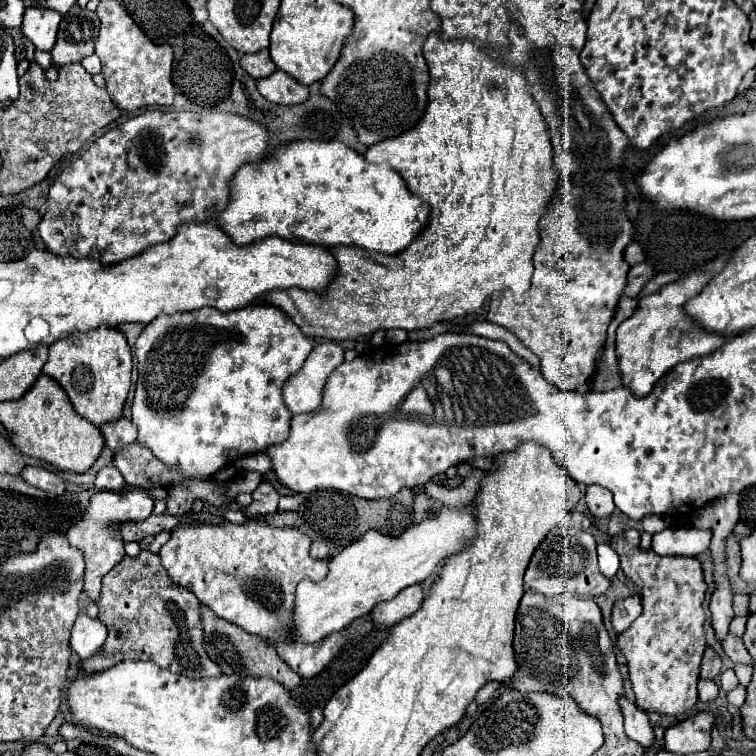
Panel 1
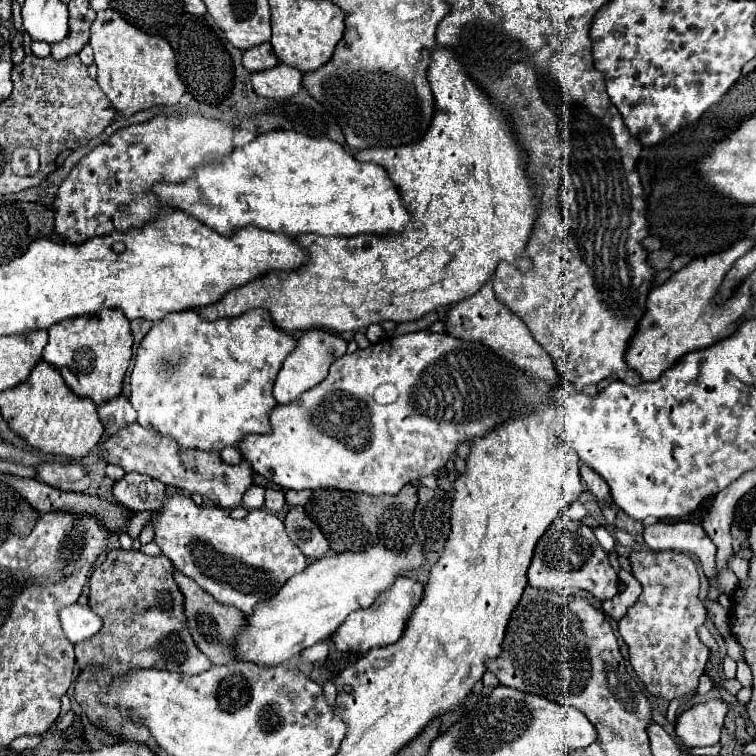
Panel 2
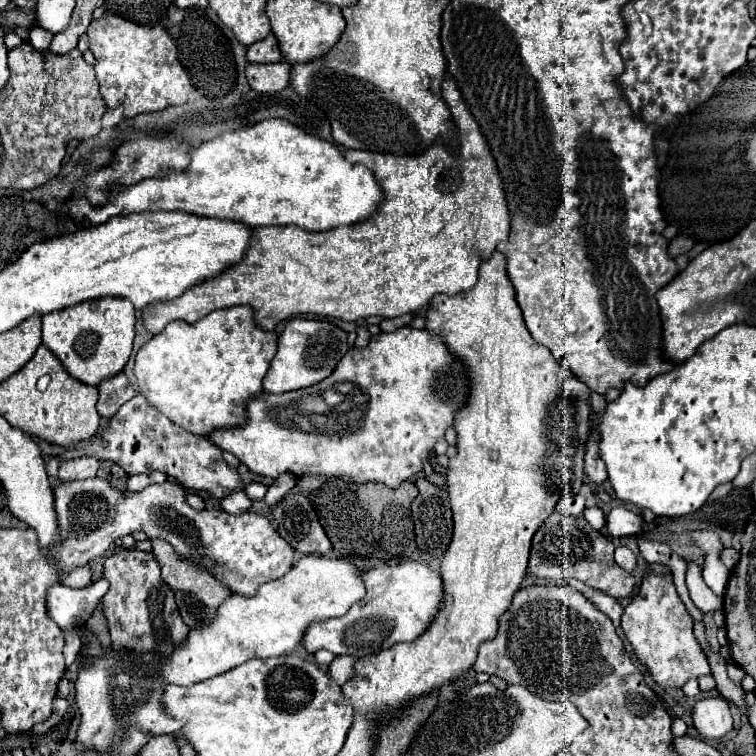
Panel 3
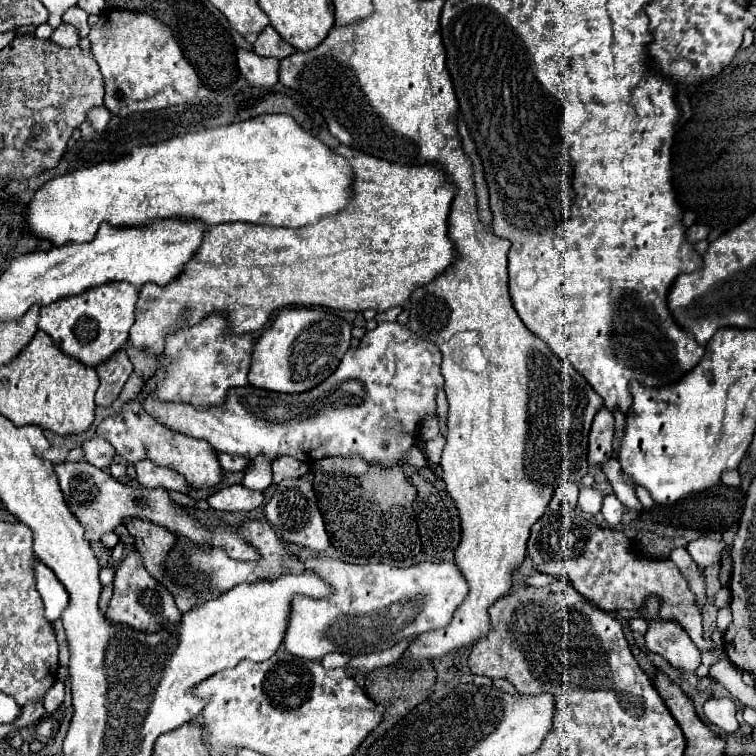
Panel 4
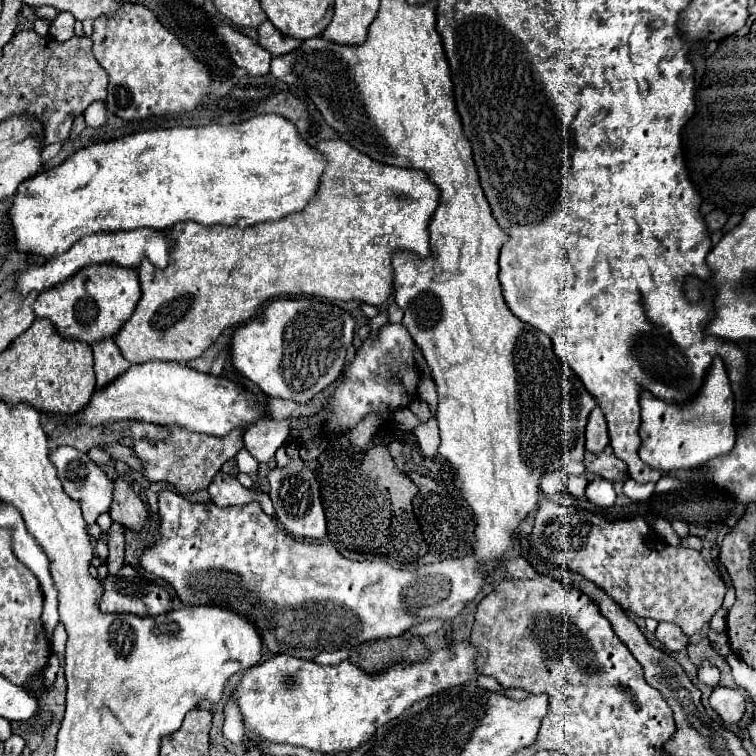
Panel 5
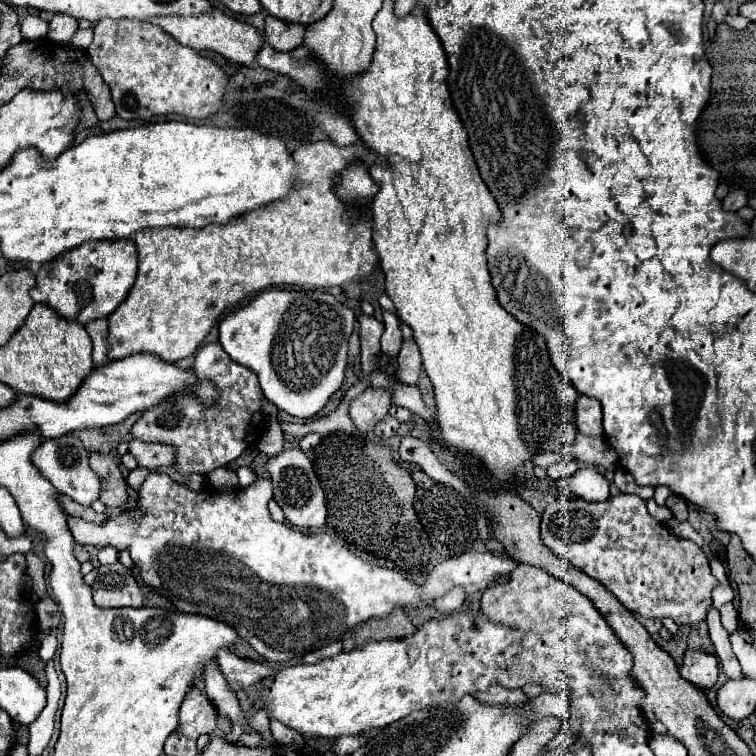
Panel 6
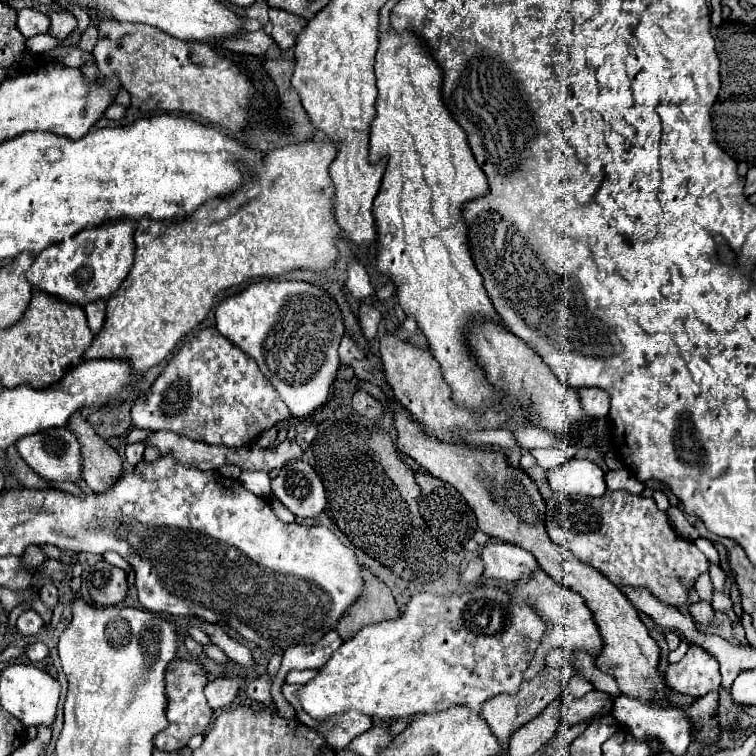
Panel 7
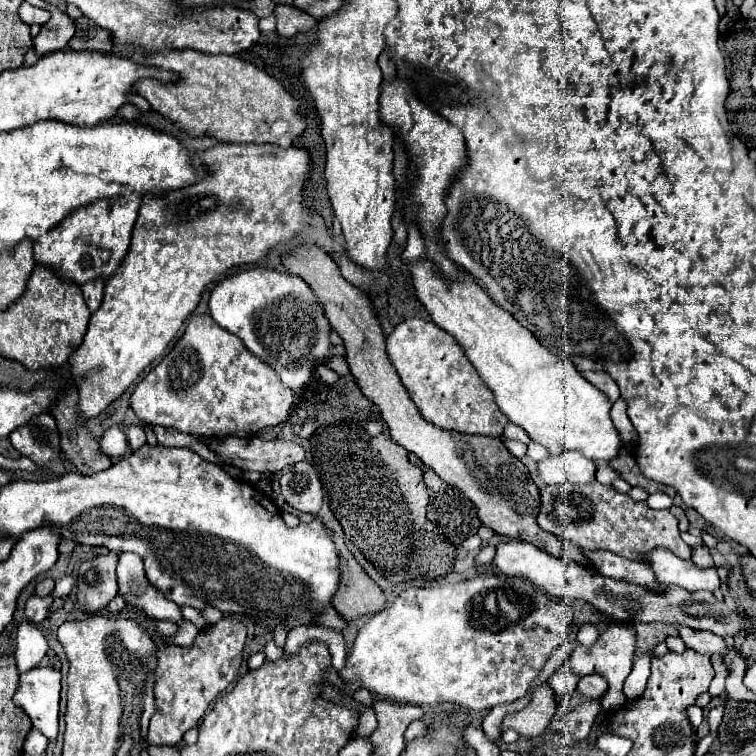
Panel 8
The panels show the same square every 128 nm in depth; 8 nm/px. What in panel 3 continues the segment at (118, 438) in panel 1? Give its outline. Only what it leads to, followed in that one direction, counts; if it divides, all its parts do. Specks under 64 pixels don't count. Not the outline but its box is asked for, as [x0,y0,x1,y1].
[96,372,134,420]

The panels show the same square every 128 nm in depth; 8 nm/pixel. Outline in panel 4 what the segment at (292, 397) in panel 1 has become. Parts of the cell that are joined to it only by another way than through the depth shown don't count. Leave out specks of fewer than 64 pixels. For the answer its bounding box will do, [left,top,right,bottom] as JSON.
[250,308,352,394]

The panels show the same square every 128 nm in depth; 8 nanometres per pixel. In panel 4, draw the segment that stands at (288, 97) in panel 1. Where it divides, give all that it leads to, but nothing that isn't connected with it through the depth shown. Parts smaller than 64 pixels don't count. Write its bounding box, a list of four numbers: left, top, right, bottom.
[238,50,280,88]

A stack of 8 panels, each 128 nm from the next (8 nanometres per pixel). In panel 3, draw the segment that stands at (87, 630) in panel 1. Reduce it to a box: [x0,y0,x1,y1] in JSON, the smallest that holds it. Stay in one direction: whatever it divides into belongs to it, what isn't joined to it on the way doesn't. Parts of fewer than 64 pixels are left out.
[46,578,108,632]

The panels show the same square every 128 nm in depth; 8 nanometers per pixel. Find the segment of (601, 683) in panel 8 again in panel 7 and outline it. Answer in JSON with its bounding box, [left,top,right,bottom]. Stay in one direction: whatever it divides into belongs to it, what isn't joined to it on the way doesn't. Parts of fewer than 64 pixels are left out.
[562,676,594,698]

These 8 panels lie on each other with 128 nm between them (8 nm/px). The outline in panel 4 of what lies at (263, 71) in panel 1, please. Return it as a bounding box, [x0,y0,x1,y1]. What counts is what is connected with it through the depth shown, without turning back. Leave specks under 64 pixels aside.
[252,26,294,58]

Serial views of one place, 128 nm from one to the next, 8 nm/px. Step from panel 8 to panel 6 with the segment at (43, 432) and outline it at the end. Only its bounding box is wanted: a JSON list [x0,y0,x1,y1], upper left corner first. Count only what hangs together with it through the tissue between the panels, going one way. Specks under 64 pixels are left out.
[32,434,100,506]

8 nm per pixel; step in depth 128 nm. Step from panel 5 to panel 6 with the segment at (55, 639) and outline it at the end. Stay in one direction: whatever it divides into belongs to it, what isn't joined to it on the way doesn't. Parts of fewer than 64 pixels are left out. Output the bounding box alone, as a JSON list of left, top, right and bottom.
[36,598,62,628]

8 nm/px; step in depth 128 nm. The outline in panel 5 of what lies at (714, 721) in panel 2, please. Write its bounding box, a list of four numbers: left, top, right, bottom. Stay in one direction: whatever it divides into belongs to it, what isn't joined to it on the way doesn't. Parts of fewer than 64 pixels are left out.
[708,686,746,726]

